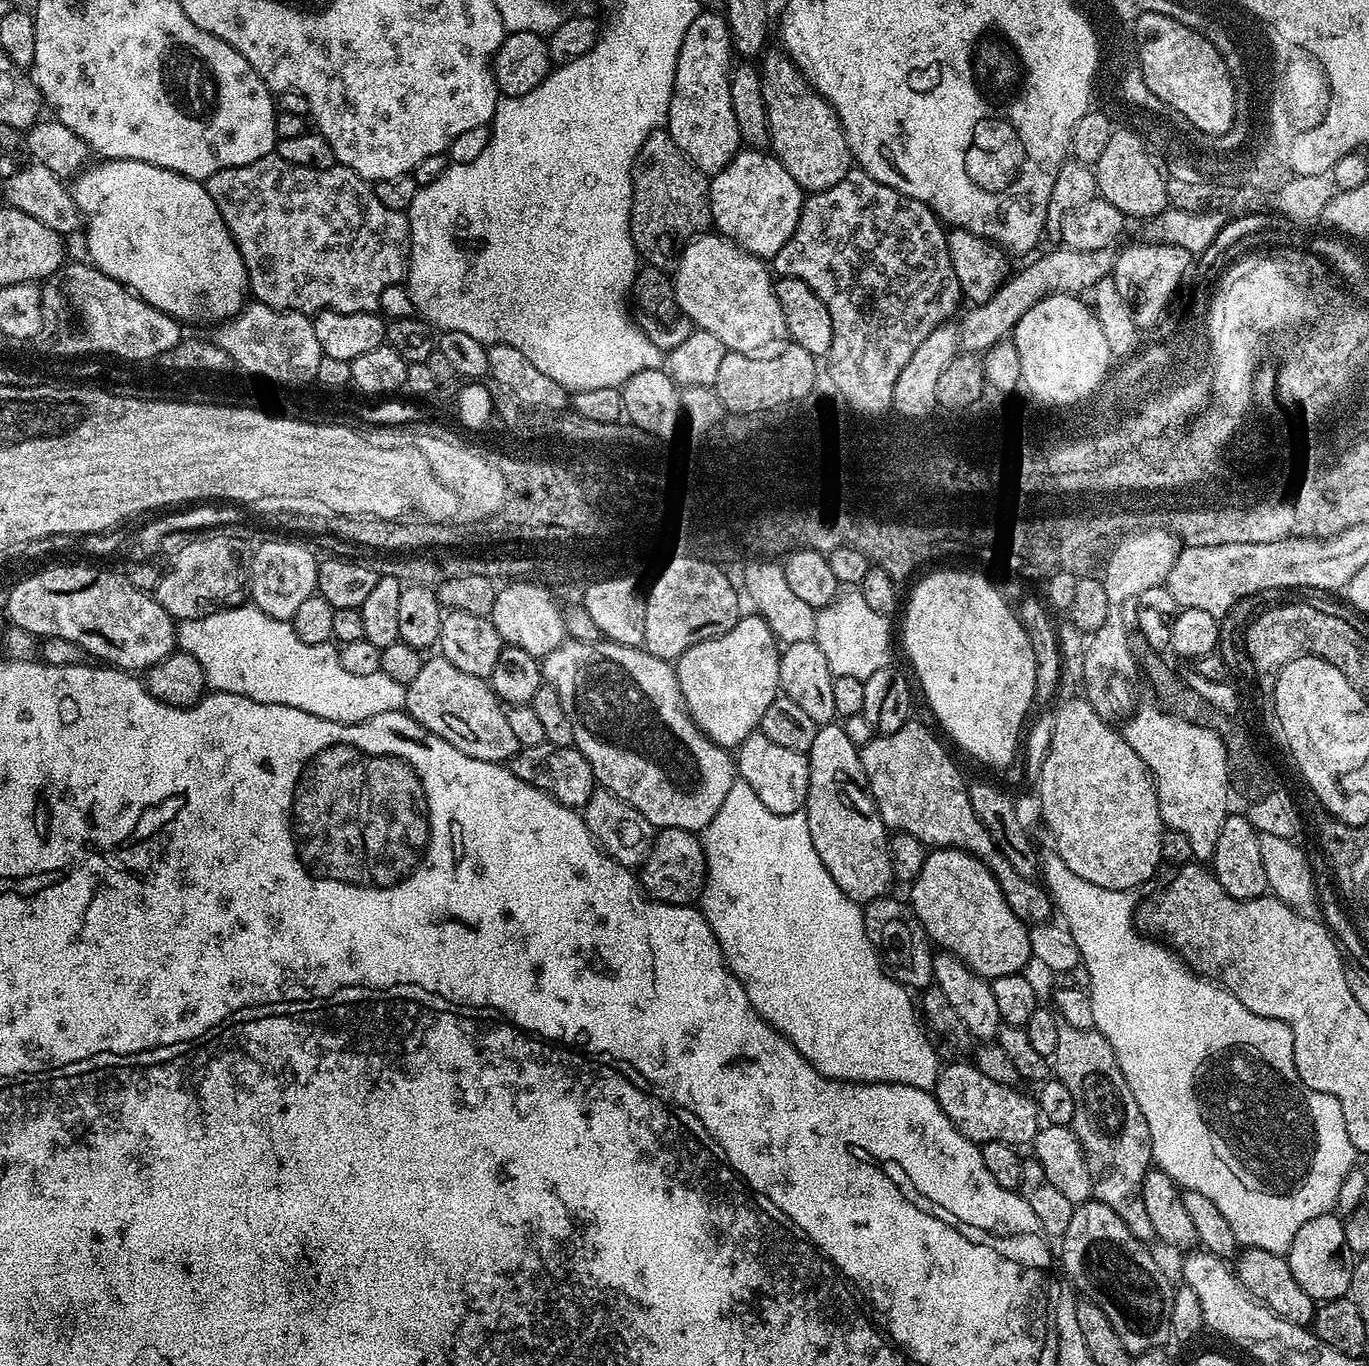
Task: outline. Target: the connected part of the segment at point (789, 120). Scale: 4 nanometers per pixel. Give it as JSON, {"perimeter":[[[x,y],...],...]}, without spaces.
{"perimeter":[[[770,52],[759,61],[758,71],[762,98],[768,111],[771,155],[782,162],[790,178],[794,178],[805,193],[824,192],[842,182],[854,164],[840,119],[836,117],[836,111],[818,95],[812,83],[801,74],[800,67],[789,58],[787,52]]]}

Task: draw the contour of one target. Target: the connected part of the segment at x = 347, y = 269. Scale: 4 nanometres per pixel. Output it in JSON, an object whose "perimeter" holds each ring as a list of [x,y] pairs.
{"perimeter":[[[275,154],[263,156],[258,162],[247,164],[241,168],[224,168],[215,172],[206,181],[210,198],[216,203],[224,225],[244,259],[244,268],[248,271],[248,286],[259,303],[278,312],[301,312],[303,316],[315,317],[318,312],[341,312],[342,314],[358,314],[359,312],[376,312],[380,306],[382,292],[388,286],[394,286],[405,279],[408,270],[408,253],[410,251],[410,221],[404,212],[390,210],[376,196],[376,189],[369,181],[363,180],[354,170],[343,166],[333,166],[326,170],[314,170],[294,166]]]}

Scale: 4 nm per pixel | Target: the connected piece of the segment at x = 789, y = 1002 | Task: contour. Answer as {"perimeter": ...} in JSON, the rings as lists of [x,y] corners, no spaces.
{"perimeter":[[[739,778],[733,779],[728,785],[728,793],[726,798],[722,802],[722,806],[718,810],[718,814],[709,822],[708,827],[704,829],[702,833],[702,851],[704,854],[704,883],[702,885],[702,891],[698,897],[699,907],[702,909],[702,915],[704,917],[705,923],[708,924],[714,938],[716,939],[716,945],[720,947],[720,955],[726,965],[727,971],[732,973],[733,979],[740,984],[741,991],[744,992],[748,1003],[752,1005],[752,1009],[760,1015],[760,1019],[768,1026],[768,1028],[775,1030],[780,1036],[784,1038],[807,1061],[809,1067],[813,1069],[818,1075],[826,1077],[827,1080],[834,1080],[837,1082],[847,1082],[852,1086],[869,1086],[874,1084],[901,1084],[902,1086],[908,1086],[910,1088],[923,1088],[925,1090],[935,1089],[936,1077],[938,1075],[938,1067],[936,1068],[936,1052],[934,1049],[928,1045],[929,1037],[926,1035],[925,1029],[922,1027],[920,1029],[920,1024],[916,1021],[916,1012],[912,1009],[912,1000],[910,997],[909,989],[899,985],[895,980],[892,980],[884,967],[880,963],[880,958],[877,949],[868,941],[868,932],[864,929],[864,920],[860,917],[861,909],[857,905],[853,904],[851,900],[846,899],[841,892],[838,890],[836,884],[830,878],[830,874],[822,862],[818,858],[818,854],[814,850],[814,844],[810,842],[810,830],[808,829],[807,823],[800,818],[784,818],[780,819],[772,816],[768,813],[766,809],[762,806],[762,802],[758,802],[758,798],[754,794],[754,790],[750,790],[750,786],[746,781]]]}

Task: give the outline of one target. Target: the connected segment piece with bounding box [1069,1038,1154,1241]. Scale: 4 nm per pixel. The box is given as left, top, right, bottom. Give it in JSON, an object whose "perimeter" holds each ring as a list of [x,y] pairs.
{"perimeter":[[[1089,1038],[1084,1044],[1076,1044],[1076,1056],[1084,1052],[1100,1052],[1100,1072],[1076,1080],[1069,1092],[1076,1092],[1074,1097],[1074,1118],[1070,1131],[1080,1144],[1088,1144],[1084,1159],[1094,1177],[1091,1199],[1097,1205],[1109,1208],[1117,1221],[1124,1223],[1124,1228],[1136,1240],[1149,1240],[1154,1237],[1154,1226],[1146,1218],[1146,1206],[1140,1200],[1140,1188],[1148,1177],[1152,1159],[1150,1130],[1142,1118],[1142,1110],[1128,1089],[1120,1068],[1108,1068],[1115,1054],[1112,1047],[1103,1038]]]}

